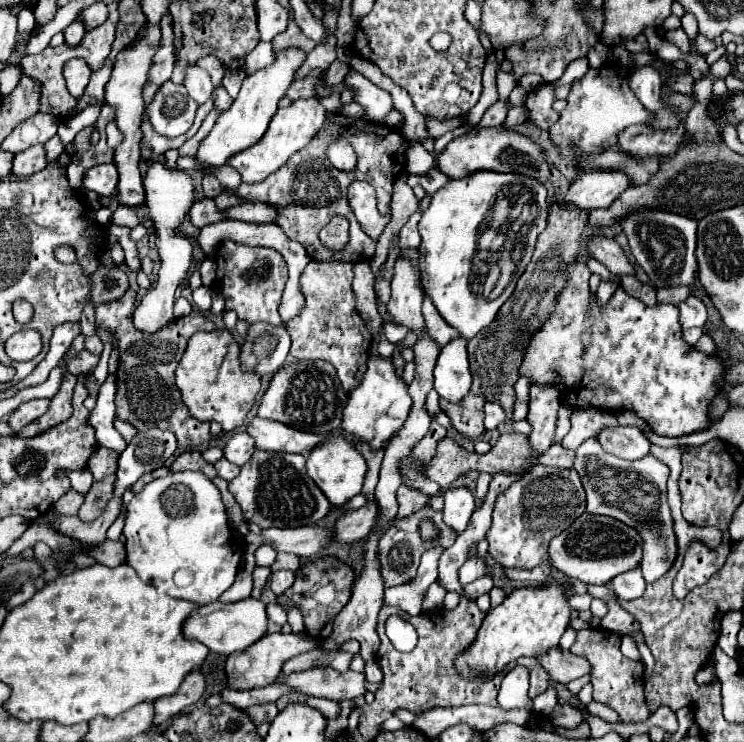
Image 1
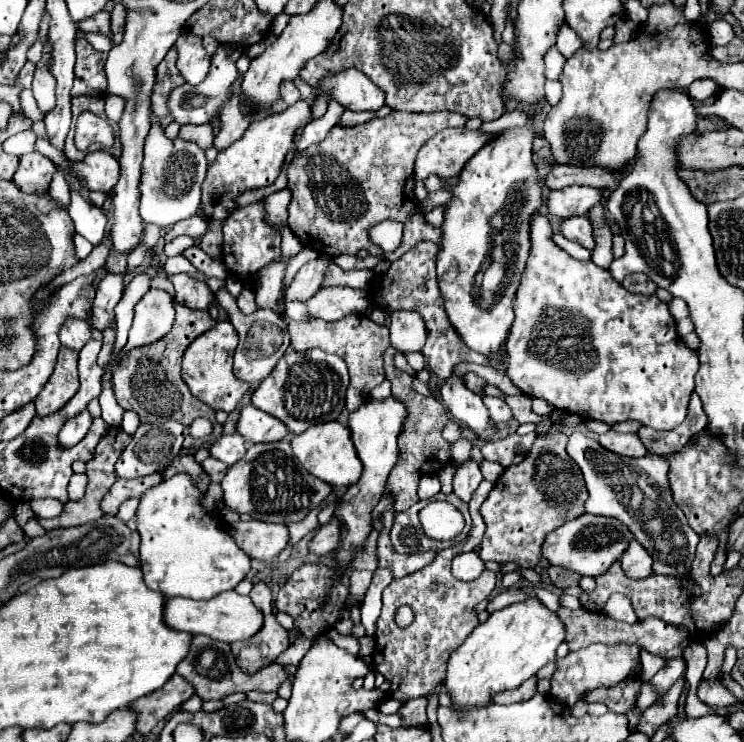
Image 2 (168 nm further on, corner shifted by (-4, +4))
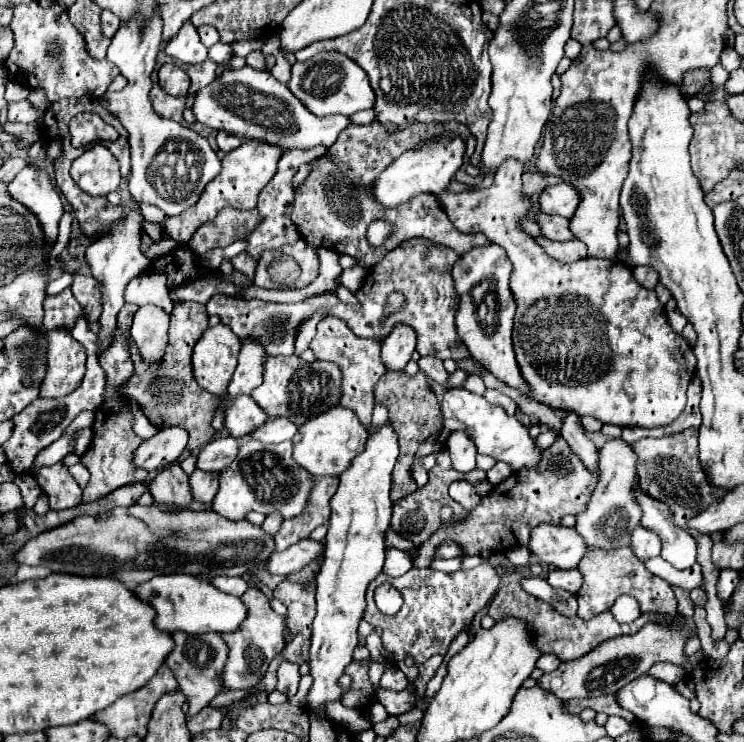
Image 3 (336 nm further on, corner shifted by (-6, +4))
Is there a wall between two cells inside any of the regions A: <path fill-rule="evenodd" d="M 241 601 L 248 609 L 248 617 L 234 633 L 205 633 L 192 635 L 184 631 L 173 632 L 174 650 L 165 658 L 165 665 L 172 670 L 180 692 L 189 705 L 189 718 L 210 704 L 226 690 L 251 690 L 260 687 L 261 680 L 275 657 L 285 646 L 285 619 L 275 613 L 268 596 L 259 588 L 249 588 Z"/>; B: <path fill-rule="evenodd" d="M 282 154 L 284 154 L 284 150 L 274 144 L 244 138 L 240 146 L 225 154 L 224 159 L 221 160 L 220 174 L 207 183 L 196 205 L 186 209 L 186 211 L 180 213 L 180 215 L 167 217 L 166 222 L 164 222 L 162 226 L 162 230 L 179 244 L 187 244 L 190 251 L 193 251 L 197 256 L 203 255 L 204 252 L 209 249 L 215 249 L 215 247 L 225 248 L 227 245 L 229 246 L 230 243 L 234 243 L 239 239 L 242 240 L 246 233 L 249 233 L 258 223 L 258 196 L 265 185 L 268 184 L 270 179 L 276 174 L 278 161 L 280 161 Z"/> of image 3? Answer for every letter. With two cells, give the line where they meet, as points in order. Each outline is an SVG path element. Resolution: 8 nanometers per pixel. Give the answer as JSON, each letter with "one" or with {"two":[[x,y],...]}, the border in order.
{"A":{"two":[[222,634],[221,636],[228,648],[228,653],[220,678],[227,689]]},"B":{"two":[[256,208],[239,210],[225,207],[202,224],[191,235],[187,244]]}}

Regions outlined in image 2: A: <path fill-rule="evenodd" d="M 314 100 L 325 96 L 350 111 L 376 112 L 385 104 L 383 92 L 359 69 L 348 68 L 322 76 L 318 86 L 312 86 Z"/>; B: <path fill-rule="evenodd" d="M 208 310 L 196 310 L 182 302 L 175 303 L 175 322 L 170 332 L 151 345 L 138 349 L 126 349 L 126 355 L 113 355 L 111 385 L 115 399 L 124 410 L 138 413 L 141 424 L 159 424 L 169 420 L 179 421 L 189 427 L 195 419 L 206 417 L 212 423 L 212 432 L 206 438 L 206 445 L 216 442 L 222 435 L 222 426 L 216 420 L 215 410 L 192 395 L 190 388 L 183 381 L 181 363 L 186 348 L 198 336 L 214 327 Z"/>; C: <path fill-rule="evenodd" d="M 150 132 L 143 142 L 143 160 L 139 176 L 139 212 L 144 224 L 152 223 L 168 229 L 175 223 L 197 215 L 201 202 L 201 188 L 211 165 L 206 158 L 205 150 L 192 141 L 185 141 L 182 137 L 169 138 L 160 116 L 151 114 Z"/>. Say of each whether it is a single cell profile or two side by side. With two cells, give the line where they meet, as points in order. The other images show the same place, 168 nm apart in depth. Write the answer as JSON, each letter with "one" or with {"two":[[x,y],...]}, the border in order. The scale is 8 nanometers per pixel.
{"A":"one","B":"one","C":"one"}

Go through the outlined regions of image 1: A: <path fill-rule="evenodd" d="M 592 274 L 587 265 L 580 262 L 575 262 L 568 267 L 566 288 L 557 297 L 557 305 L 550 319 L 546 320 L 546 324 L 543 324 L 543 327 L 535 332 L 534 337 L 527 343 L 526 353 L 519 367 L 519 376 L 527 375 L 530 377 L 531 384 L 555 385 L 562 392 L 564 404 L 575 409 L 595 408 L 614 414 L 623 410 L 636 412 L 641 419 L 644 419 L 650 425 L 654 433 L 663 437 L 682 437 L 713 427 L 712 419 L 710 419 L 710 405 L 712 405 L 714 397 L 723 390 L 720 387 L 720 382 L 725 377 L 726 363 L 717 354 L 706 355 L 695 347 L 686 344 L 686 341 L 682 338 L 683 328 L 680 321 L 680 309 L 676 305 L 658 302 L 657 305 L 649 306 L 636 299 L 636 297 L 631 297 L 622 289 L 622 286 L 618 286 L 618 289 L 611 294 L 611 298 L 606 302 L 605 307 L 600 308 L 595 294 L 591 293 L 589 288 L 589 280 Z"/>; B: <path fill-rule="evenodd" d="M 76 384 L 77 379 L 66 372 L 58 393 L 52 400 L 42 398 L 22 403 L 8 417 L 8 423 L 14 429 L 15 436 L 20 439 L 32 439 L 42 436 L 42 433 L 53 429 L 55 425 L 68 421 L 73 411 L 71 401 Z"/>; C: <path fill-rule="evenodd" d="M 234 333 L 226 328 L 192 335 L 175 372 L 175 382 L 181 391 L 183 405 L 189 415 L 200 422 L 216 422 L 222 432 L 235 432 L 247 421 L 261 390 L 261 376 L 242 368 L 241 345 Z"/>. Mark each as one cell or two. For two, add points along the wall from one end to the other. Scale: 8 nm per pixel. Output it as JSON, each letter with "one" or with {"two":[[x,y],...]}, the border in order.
{"A":"one","B":{"two":[[51,400],[48,408],[39,417],[15,432]]},"C":"one"}

